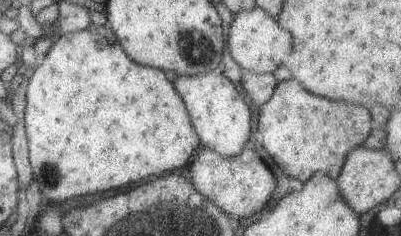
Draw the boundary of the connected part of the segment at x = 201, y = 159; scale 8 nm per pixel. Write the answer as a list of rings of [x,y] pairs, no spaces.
[[[200,146],[196,154],[190,158],[190,182],[204,198],[214,203],[230,218],[250,216],[265,206],[276,186],[275,176],[265,162],[250,146],[245,146],[235,157],[223,157],[210,147]]]

